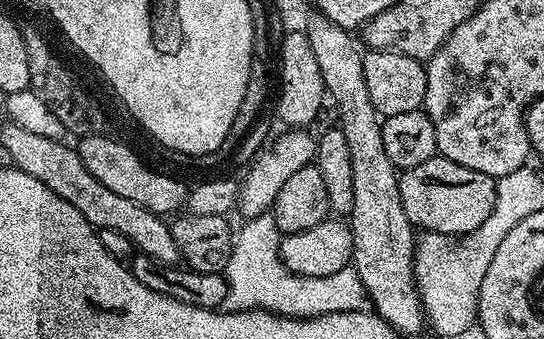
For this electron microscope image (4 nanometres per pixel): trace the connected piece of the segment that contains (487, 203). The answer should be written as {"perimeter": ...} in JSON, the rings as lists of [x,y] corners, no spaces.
{"perimeter":[[[437,154],[422,162],[422,166],[403,169],[399,178],[402,210],[406,210],[406,218],[411,222],[413,229],[459,238],[478,230],[494,210],[497,181],[478,170],[470,170],[458,162],[450,162],[450,158],[445,156]]]}

